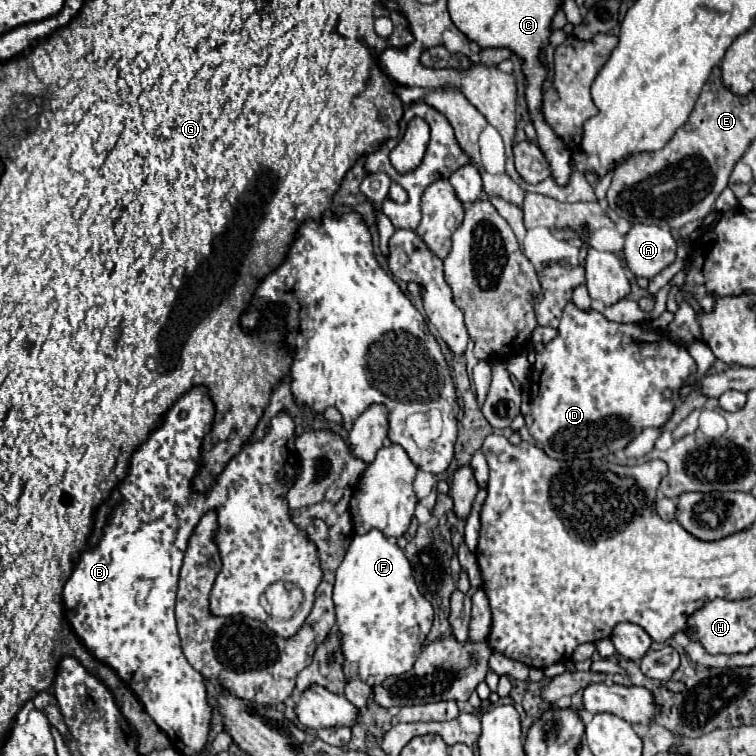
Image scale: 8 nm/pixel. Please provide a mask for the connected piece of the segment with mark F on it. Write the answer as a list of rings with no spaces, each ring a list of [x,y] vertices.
[[[369,530],[367,534],[353,538],[343,562],[337,568],[333,604],[337,630],[341,634],[341,652],[345,656],[343,674],[347,680],[363,680],[369,686],[377,686],[383,680],[401,676],[413,668],[433,624],[433,606],[425,600],[425,596],[421,596],[403,550],[397,544],[391,544],[379,530]]]

